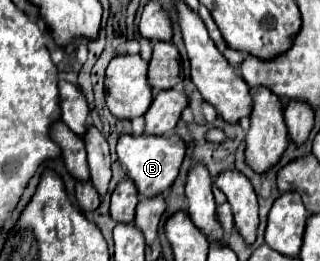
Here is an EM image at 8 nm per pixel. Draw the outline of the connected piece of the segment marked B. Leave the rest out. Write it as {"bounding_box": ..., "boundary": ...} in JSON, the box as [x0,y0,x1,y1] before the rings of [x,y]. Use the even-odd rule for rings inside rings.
{"bounding_box":[117,133,185,199],"boundary":[[[123,133],[117,141],[117,157],[123,165],[123,169],[127,171],[127,175],[135,181],[139,197],[147,199],[147,197],[155,197],[159,193],[163,193],[167,187],[173,185],[179,167],[183,163],[185,157],[185,143],[179,135],[171,133],[171,135],[127,135]]]}

